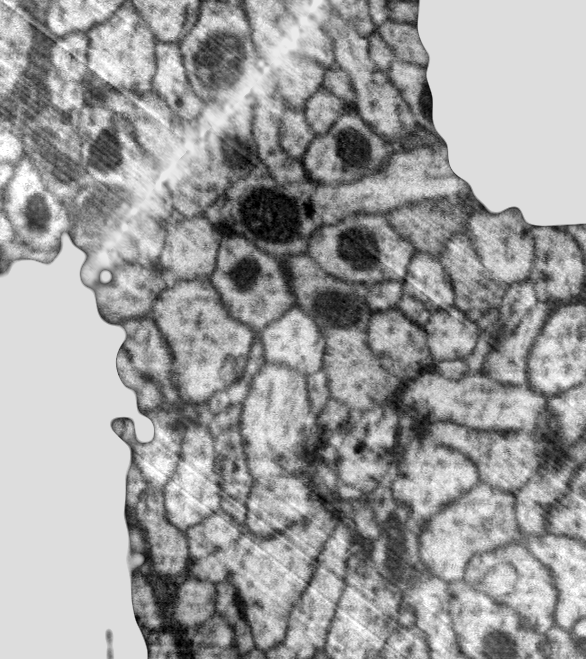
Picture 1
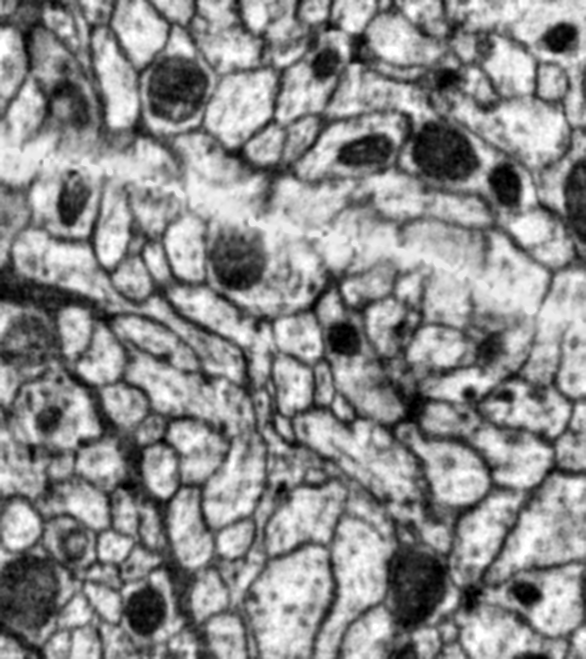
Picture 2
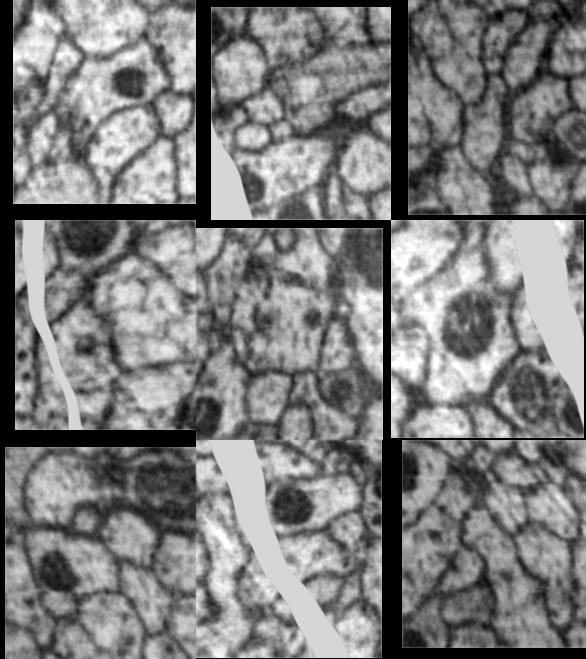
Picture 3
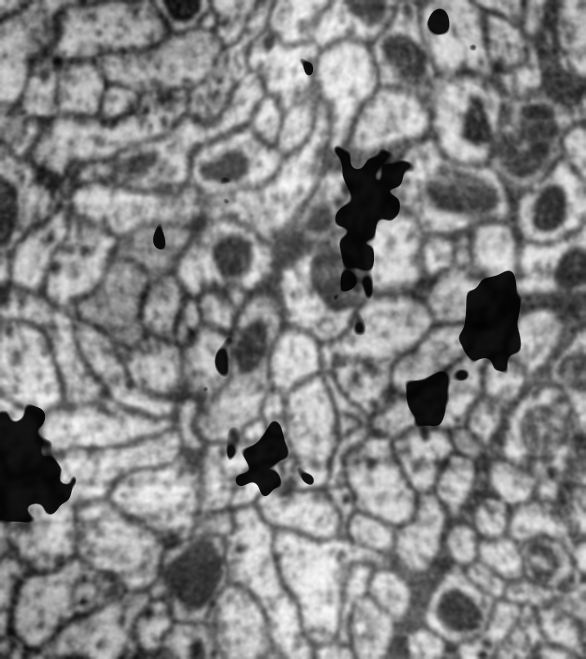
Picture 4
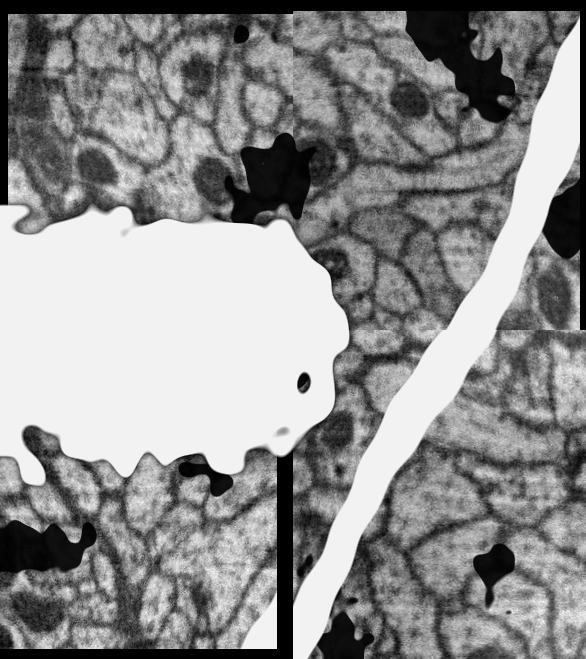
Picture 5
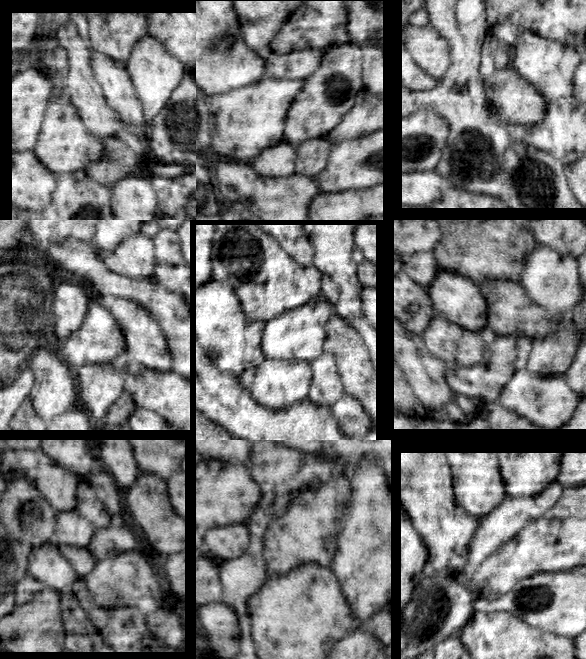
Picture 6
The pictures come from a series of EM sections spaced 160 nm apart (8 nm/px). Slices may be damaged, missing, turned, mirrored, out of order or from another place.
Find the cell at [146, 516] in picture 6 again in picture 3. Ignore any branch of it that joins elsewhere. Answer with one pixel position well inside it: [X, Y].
[483, 125]

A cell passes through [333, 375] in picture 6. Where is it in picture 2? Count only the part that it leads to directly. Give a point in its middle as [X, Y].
[325, 391]

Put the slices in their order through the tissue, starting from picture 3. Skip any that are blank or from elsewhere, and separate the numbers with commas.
3, 5, 1, 4, 2, 6

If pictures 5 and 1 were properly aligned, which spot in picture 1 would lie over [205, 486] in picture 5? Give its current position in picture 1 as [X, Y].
[236, 495]

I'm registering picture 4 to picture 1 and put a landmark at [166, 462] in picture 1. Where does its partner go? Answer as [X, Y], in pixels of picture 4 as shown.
[419, 471]

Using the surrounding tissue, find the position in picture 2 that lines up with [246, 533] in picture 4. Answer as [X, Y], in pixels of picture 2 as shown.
[355, 533]

